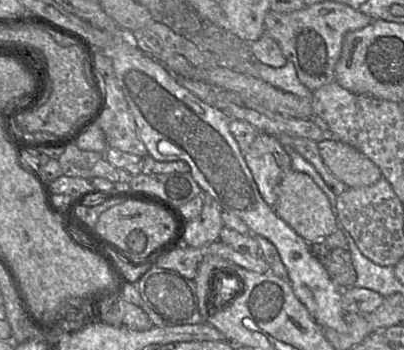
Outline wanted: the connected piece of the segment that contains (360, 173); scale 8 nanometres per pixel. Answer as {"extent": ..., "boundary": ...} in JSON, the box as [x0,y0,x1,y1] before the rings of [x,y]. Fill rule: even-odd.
{"extent":[318,140,383,188],"boundary":[[[340,140],[319,141],[318,149],[326,167],[347,188],[371,186],[383,177],[367,156]]]}

